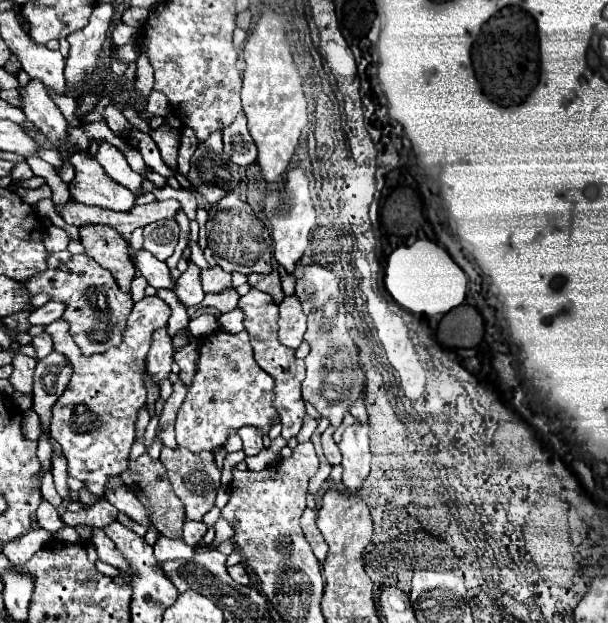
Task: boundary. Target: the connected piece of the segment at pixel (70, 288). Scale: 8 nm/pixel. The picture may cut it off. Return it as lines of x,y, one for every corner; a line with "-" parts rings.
69,251
51,253
47,257
47,269
29,277
29,281
21,285
29,295
45,293
53,301
61,301
65,305
61,319
69,323
69,333
83,355
105,353
107,349
121,345
121,335
133,307
131,293
121,293
113,275
89,259
89,255
73,255

